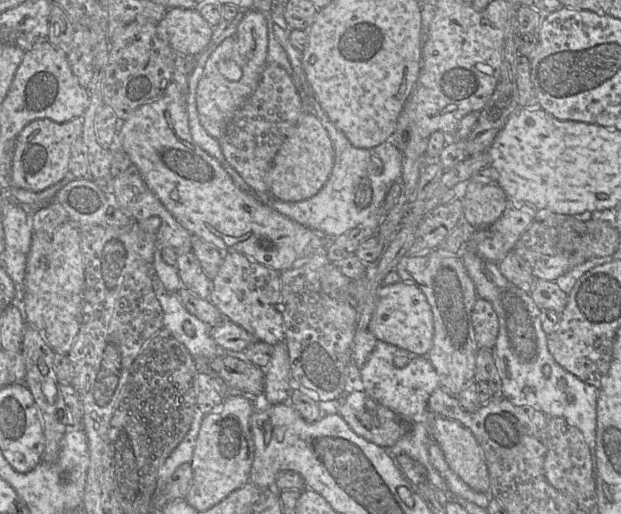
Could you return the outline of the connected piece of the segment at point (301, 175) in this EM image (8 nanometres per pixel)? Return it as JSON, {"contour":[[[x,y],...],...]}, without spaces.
{"contour":[[[303,112],[275,155],[266,175],[269,193],[284,202],[309,199],[327,182],[333,165],[334,149],[326,129],[315,116]]]}

